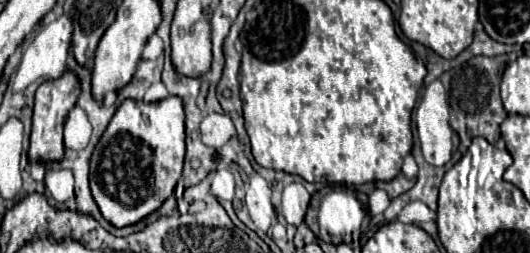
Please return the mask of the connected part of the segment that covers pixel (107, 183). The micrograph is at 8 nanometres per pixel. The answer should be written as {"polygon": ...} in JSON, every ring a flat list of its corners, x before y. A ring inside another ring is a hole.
{"polygon":[[179,96,159,102,123,100,91,156,91,192,113,226,129,226,155,212,175,190,185,156,185,112]]}

